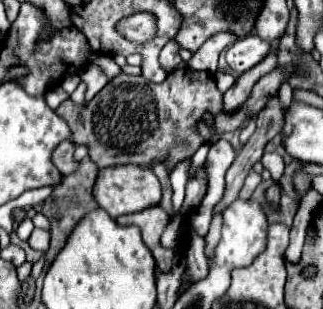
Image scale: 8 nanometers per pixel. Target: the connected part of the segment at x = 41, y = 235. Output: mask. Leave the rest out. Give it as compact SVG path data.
M35 229L29 237L29 245L31 249L35 251L45 251L49 247L49 231L43 231L43 229Z

